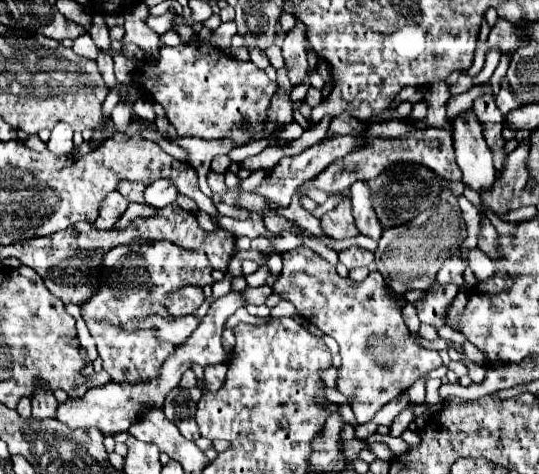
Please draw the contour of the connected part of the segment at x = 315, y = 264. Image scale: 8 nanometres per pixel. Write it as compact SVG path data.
M300 246L300 248L296 248L296 250L292 250L292 252L286 252L286 254L282 254L282 260L284 260L284 270L282 270L282 276L276 280L276 284L274 284L274 292L276 294L280 294L282 298L286 298L286 300L290 300L296 308L298 308L298 314L300 316L304 316L306 320L310 320L314 326L318 326L324 334L328 334L328 336L332 336L336 342L338 342L338 346L340 346L340 356L342 356L342 366L338 368L338 378L336 378L336 390L340 390L344 396L346 396L346 402L350 404L350 408L352 408L352 412L354 412L354 416L356 416L356 420L358 420L358 424L366 424L366 422L370 422L372 418L374 418L374 414L386 404L386 402L390 402L392 398L396 398L396 396L400 396L402 392L406 392L422 374L426 374L426 372L430 372L430 370L436 370L436 368L440 368L442 366L442 358L440 358L440 354L438 352L434 352L434 350L424 350L420 344L416 344L416 340L414 340L414 334L408 330L408 326L404 324L404 320L402 320L402 310L400 310L400 306L386 294L386 284L384 284L384 278L382 278L382 274L380 272L370 272L368 274L368 278L366 280L362 280L362 282L354 282L354 280L350 280L350 278L342 278L342 276L338 276L338 272L336 272L336 268L334 266L330 266L324 258L320 258L316 252L312 252L310 248L306 248L306 246Z

